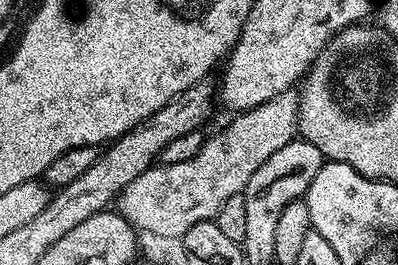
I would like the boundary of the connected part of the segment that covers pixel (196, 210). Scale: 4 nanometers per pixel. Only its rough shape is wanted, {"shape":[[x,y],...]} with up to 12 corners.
{"shape":[[289,90],[231,118],[194,158],[157,162],[115,211],[183,238],[297,139]]}

